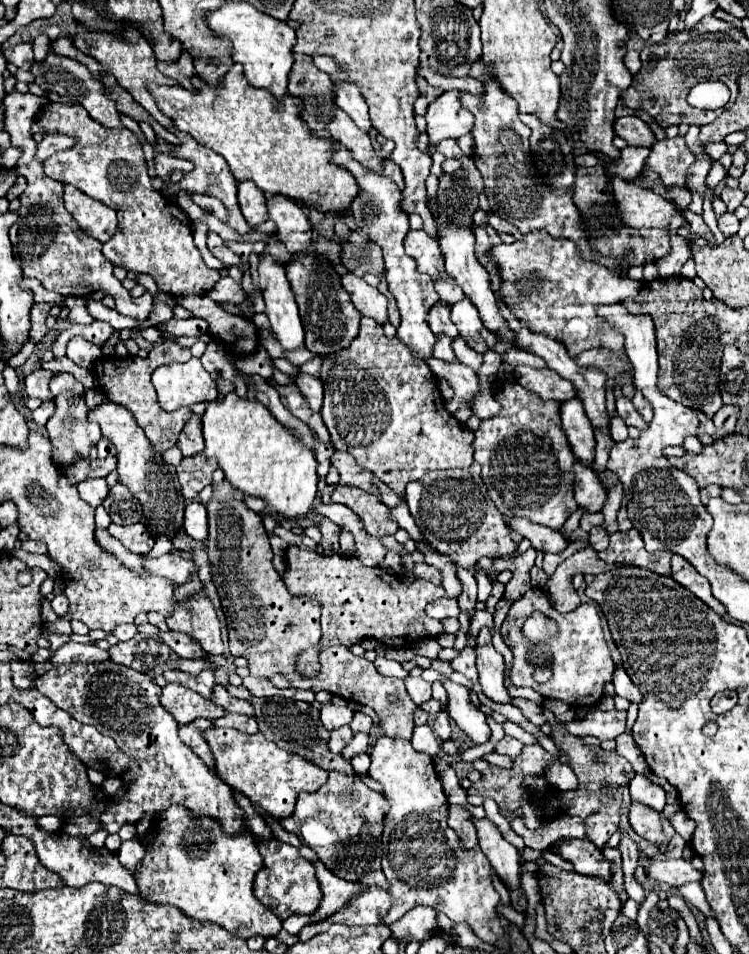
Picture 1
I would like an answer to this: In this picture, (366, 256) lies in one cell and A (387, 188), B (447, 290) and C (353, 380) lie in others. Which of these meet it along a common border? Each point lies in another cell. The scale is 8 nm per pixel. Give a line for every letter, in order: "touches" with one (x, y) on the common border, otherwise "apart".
A: touches (381, 254)
B: apart
C: apart

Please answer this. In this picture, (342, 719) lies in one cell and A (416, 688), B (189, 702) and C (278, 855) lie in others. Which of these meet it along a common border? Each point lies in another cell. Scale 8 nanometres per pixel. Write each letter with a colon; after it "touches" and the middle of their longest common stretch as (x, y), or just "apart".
A: apart
B: apart
C: apart

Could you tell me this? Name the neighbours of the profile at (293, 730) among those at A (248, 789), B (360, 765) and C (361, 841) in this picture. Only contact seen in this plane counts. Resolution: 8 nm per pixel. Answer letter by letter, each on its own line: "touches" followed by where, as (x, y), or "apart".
A: touches (291, 752)
B: touches (352, 767)
C: touches (341, 773)

